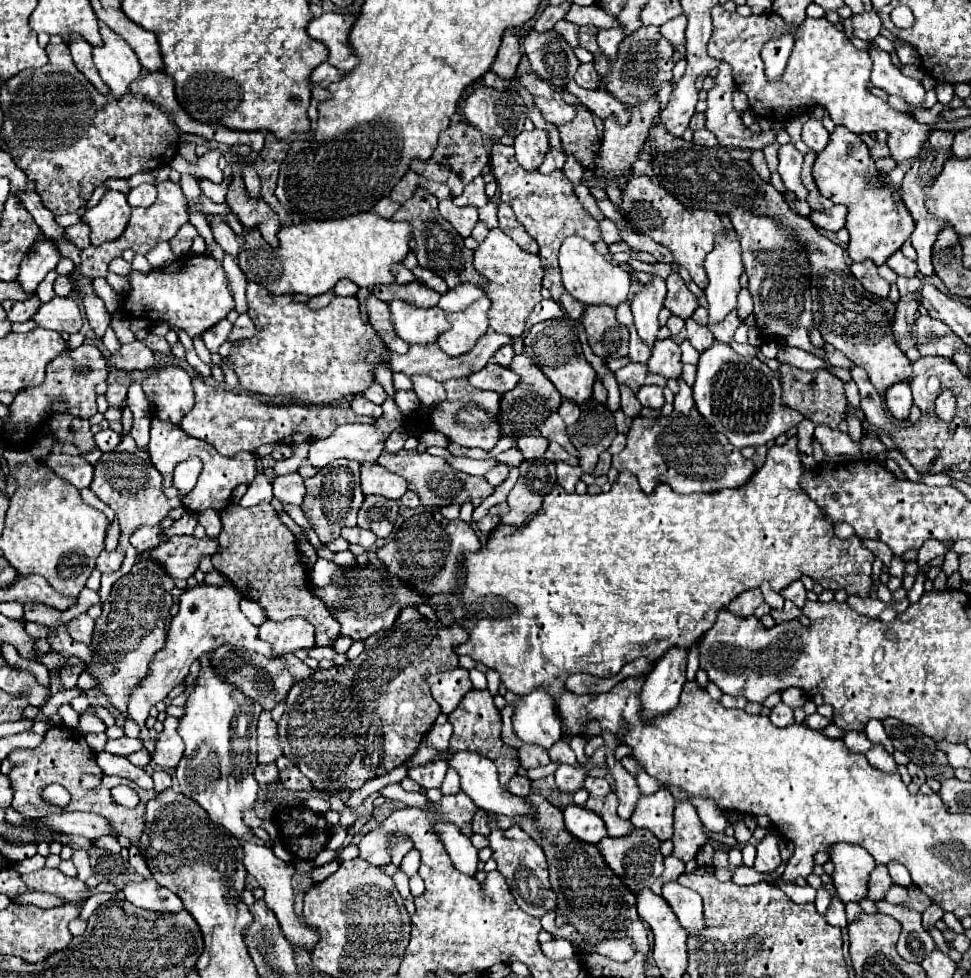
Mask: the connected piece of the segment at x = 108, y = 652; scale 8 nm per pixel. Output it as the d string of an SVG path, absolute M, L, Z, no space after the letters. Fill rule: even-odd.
M152 558L138 560L128 574L124 574L112 586L108 602L102 604L102 616L96 620L92 652L94 662L88 670L96 676L102 692L110 698L110 704L120 712L126 710L126 702L140 680L148 676L150 662L166 642L166 622L170 618L174 578Z

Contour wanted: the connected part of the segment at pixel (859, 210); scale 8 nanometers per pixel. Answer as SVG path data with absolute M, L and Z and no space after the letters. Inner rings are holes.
M836 126L836 130L830 134L828 146L814 162L814 180L822 196L830 198L834 204L848 206L846 228L850 232L848 256L852 262L870 258L874 264L884 264L910 238L914 230L914 220L910 218L906 206L902 206L902 200L894 198L892 190L872 186L876 176L878 170L862 138L850 132L846 126Z

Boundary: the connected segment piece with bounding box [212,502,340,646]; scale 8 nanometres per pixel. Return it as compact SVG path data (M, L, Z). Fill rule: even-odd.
M260 502L252 508L230 504L220 512L220 520L222 532L218 536L218 542L222 546L222 552L214 554L214 568L224 574L244 598L258 602L270 620L286 620L292 616L308 618L308 622L312 622L316 628L316 644L330 646L332 638L340 634L340 622L326 612L326 606L318 596L314 598L296 538L288 526L282 524L278 512L268 502Z

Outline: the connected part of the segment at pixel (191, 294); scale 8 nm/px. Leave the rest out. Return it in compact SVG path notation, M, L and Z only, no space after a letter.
M208 254L182 256L162 270L138 272L130 270L126 276L130 290L124 298L124 314L128 318L142 318L150 322L166 322L170 330L188 332L190 338L200 338L214 324L224 320L234 308L222 264Z

